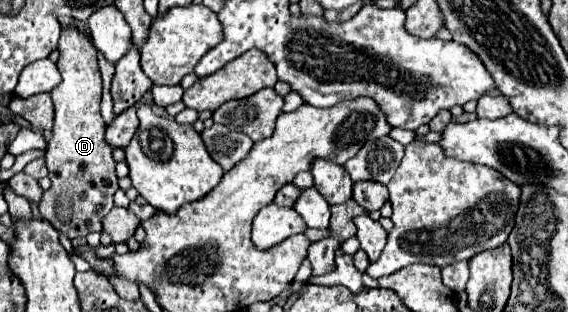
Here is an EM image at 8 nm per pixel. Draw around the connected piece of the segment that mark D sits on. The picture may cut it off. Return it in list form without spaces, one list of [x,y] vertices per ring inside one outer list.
[[[63,28],[57,50],[57,68],[63,80],[51,90],[55,104],[55,124],[45,152],[51,188],[43,192],[39,212],[57,230],[65,232],[73,240],[77,236],[87,236],[89,232],[101,232],[101,220],[113,208],[113,194],[117,192],[119,184],[113,148],[111,144],[105,144],[107,124],[99,110],[103,80],[93,40],[83,30]]]

